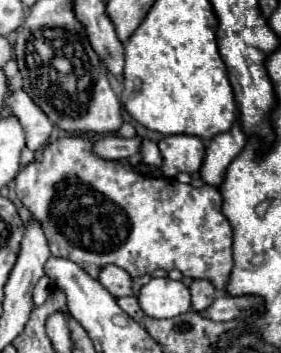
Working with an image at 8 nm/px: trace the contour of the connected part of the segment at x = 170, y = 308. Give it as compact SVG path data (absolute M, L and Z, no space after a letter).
M152 279L140 289L140 307L148 317L166 319L188 313L192 309L190 291L182 281Z

